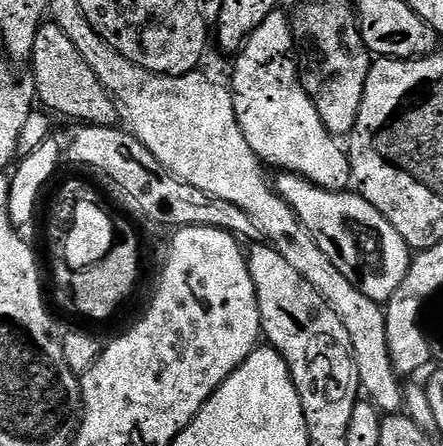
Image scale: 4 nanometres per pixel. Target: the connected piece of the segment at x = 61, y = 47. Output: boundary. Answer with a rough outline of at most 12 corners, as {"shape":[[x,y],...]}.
{"shape":[[58,25],[34,44],[38,101],[115,124],[114,98]]}

